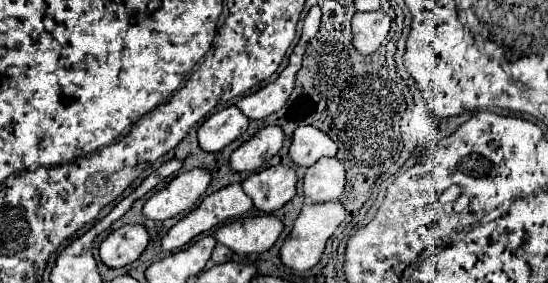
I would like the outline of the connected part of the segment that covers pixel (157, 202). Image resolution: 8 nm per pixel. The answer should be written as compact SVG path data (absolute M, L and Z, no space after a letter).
M191 169L191 171L179 173L173 181L169 181L161 191L157 191L145 203L143 215L147 219L163 221L183 211L189 211L209 187L211 177L213 175L209 169Z

